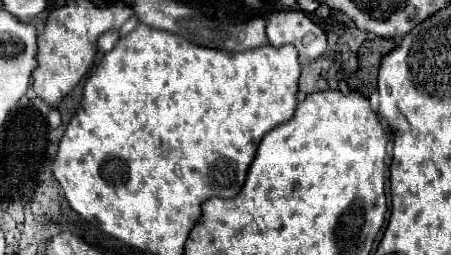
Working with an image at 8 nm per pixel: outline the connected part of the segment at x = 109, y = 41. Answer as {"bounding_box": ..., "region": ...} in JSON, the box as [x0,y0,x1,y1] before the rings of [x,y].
{"bounding_box":[98,31,118,53],"region":[[[108,31],[108,33],[104,33],[104,35],[100,37],[100,41],[98,41],[98,51],[100,51],[100,53],[110,51],[110,49],[116,45],[116,41],[118,41],[118,31]]]}

